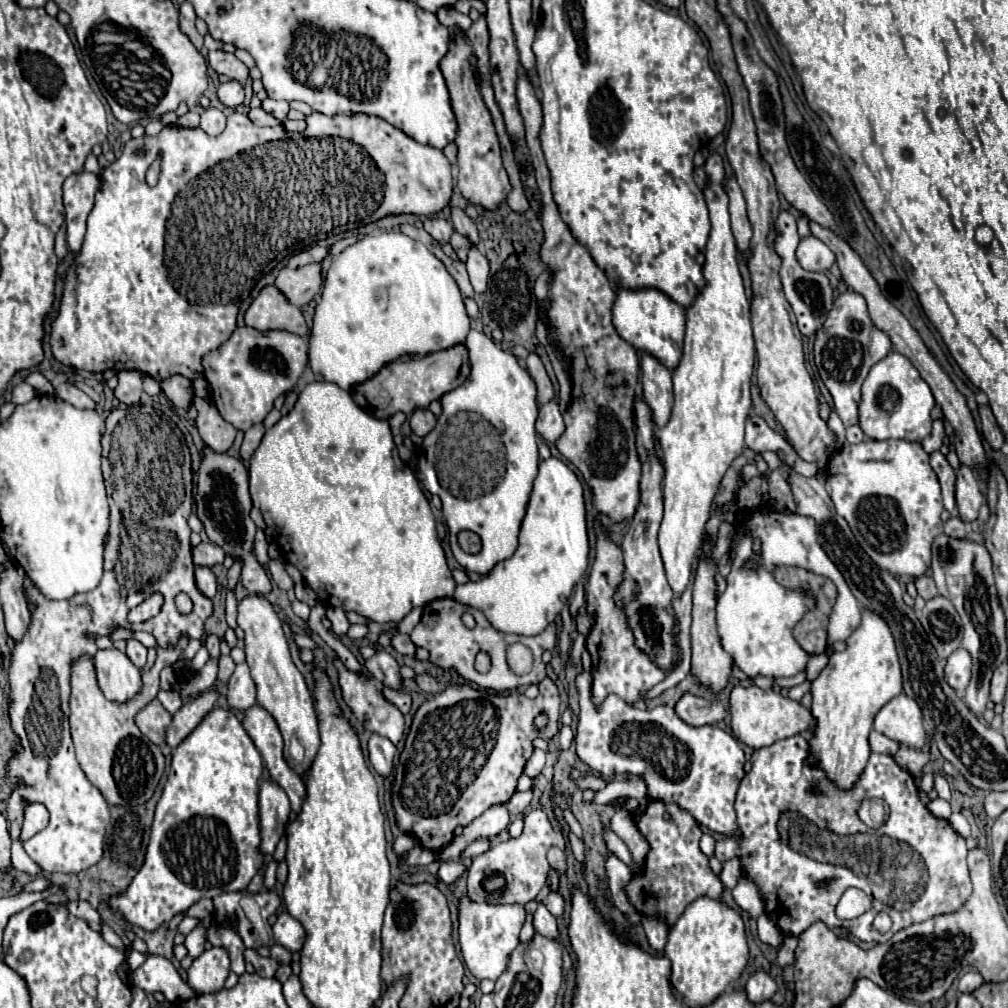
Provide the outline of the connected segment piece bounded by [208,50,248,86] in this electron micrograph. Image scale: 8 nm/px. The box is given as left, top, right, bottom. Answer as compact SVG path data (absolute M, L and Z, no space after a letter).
M216 50L216 52L210 52L208 54L208 62L210 66L218 72L218 74L226 74L228 78L240 82L242 86L246 86L246 80L248 80L248 68L246 64L242 64L234 54L226 54L222 50Z

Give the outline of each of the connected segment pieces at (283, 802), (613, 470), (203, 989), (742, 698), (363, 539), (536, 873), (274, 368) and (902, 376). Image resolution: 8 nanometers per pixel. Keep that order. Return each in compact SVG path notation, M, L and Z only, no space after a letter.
M264 782L260 786L258 796L258 808L260 808L260 852L274 852L278 840L284 834L284 822L290 814L290 802L286 792L276 786L274 782Z
M524 68L518 72L516 98L526 128L526 144L530 150L538 192L544 202L542 258L554 272L554 282L550 286L552 302L548 308L548 318L554 330L548 332L548 340L560 342L560 348L570 358L572 372L572 404L564 414L566 430L556 440L556 448L582 472L584 480L592 488L594 506L600 514L608 516L610 522L630 520L640 500L638 482L642 468L634 446L632 414L634 388L640 370L638 354L624 338L620 338L612 324L612 304L616 300L614 286L610 284L606 272L592 260L588 248L574 238L552 198L550 172L538 138L542 128L542 108L540 100L536 98L536 86Z
M212 946L204 950L188 970L188 984L198 994L218 992L230 974L230 956L222 946Z
M736 686L732 690L730 716L732 716L734 736L754 750L770 746L776 740L788 738L792 734L800 734L800 732L816 726L816 718L812 716L812 712L806 706L802 706L800 702L794 702L790 698L782 698L782 694L774 688L762 690L758 686L750 686L750 688Z
M330 382L308 384L300 392L298 402L292 408L292 412L282 416L280 422L276 422L270 430L266 430L262 444L252 454L252 460L250 460L250 496L252 496L254 506L256 506L256 496L258 496L258 508L264 516L264 522L268 526L276 528L278 546L280 546L282 556L286 554L286 560L300 570L306 584L318 594L318 600L326 606L340 606L344 610L354 610L354 612L358 612L374 622L380 622L380 624L388 624L388 622L398 624L412 608L424 606L440 596L454 596L456 582L448 570L446 556L444 556L444 550L442 550L438 534L436 534L436 522L434 522L434 514L430 510L428 498L424 496L414 472L398 458L398 450L394 446L388 422L378 420L374 416L368 416L352 400L352 396L336 384L330 384Z
M532 810L524 820L524 832L518 838L510 838L490 848L472 860L468 870L468 898L472 902L488 904L526 904L536 898L546 882L548 860L546 852L554 844L564 844L564 836L556 832L542 810Z
M238 326L220 348L208 352L202 358L212 402L216 404L220 416L242 432L246 432L254 424L260 424L274 408L274 400L296 386L308 362L306 352L308 344L304 342L304 338L292 332L260 332L256 328Z
M892 350L886 358L872 366L868 378L864 380L860 402L860 426L864 434L874 440L902 438L910 442L920 442L924 436L928 436L932 428L932 408L934 396L930 392L930 386L922 380L918 370L906 356Z

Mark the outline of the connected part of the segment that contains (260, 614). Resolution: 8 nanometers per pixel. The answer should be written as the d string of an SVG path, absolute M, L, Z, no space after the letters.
M244 596L238 602L238 626L246 634L244 636L246 648L244 650L246 650L246 662L252 670L252 678L254 678L256 690L258 690L256 700L262 708L266 708L274 716L276 724L284 736L286 750L288 750L292 738L296 738L304 746L306 756L300 764L294 766L294 770L300 776L304 776L306 770L310 768L310 762L314 760L314 756L318 752L318 746L320 746L318 720L316 720L314 700L310 696L306 680L290 658L290 650L288 650L286 636L282 632L280 618L274 612L272 604L264 596Z

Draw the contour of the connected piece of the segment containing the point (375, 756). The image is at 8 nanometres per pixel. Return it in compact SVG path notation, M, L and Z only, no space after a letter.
M376 734L370 736L370 740L368 740L368 756L370 756L370 762L372 762L374 770L380 776L388 776L392 772L394 752L396 752L396 746L388 738L376 736Z

